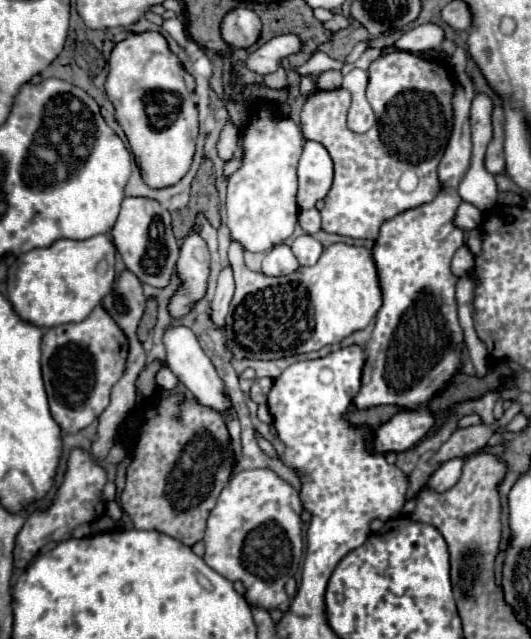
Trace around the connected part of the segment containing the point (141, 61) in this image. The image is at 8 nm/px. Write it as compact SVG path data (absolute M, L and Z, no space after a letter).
M142 32L142 34L128 34L122 42L118 42L108 60L110 72L106 78L106 96L114 104L116 120L122 126L134 158L140 166L142 178L150 188L166 188L176 184L190 168L194 146L198 138L198 110L192 102L190 92L184 84L184 68L176 54L168 48L166 38L160 32Z

